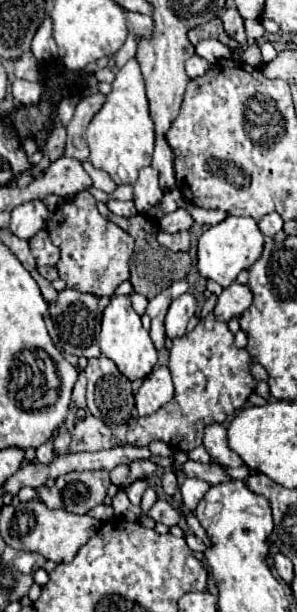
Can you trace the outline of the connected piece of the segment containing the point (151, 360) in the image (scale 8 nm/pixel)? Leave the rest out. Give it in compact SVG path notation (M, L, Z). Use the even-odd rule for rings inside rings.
M113 296L109 306L103 310L103 322L101 322L101 354L115 362L119 372L127 376L129 380L145 378L155 362L157 362L157 350L151 342L149 332L141 326L139 314L131 308L129 296Z

